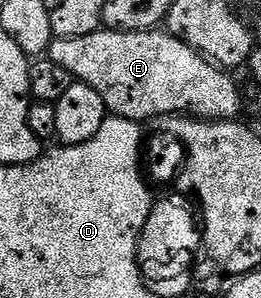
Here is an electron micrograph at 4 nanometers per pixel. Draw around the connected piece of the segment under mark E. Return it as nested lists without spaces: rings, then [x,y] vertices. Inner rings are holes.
[[[100,29],[85,37],[52,40],[48,58],[65,68],[74,80],[93,87],[104,101],[106,110],[116,118],[142,122],[143,119],[158,121],[163,115],[198,117],[208,121],[235,121],[243,99],[239,87],[230,79],[224,68],[204,59],[187,43],[163,29],[149,31],[114,31]]]

